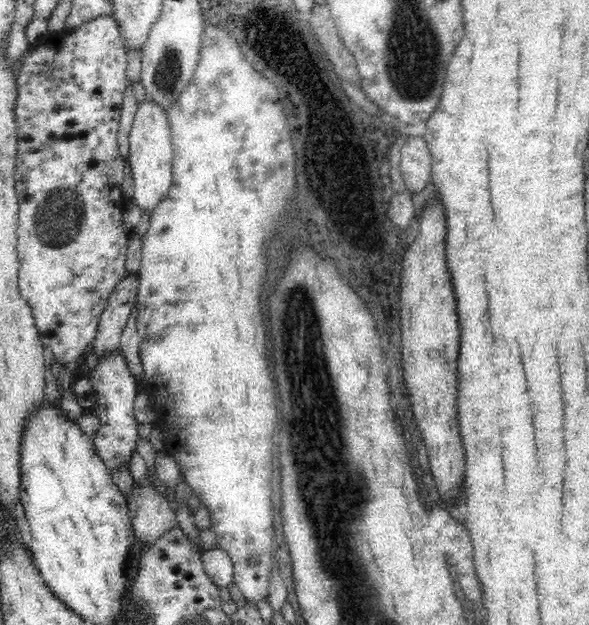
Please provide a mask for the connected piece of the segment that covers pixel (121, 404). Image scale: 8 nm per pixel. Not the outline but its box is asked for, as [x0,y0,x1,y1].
[90,350,139,471]

